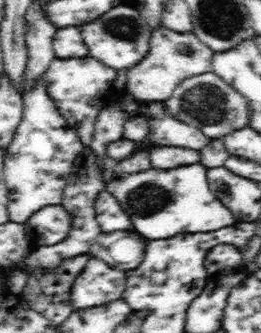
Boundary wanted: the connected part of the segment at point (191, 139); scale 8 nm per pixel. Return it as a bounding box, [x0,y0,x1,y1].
[141,102,211,151]

